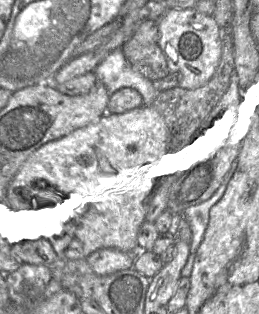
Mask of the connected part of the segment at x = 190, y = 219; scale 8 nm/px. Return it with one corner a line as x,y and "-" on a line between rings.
235,156
231,164
231,167
227,174
223,177
220,185
215,190
215,192
203,202
187,207
181,213
182,217
187,221
191,230
191,240
190,240
190,251
187,261
181,270
181,277
188,277
192,271
196,251
202,241
204,232
206,230
208,220
209,220
209,210
210,208
221,198
224,193
227,183
230,180
232,174
236,168

